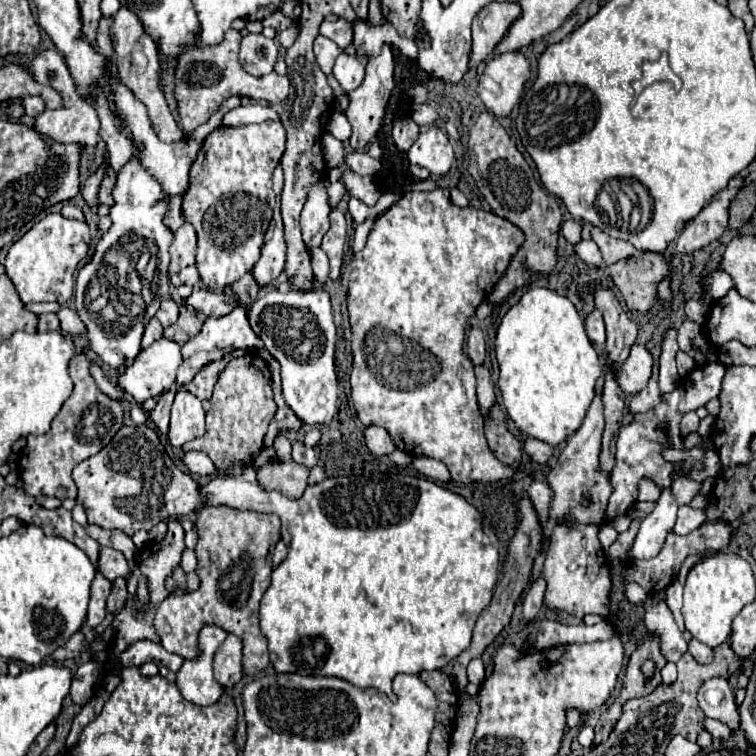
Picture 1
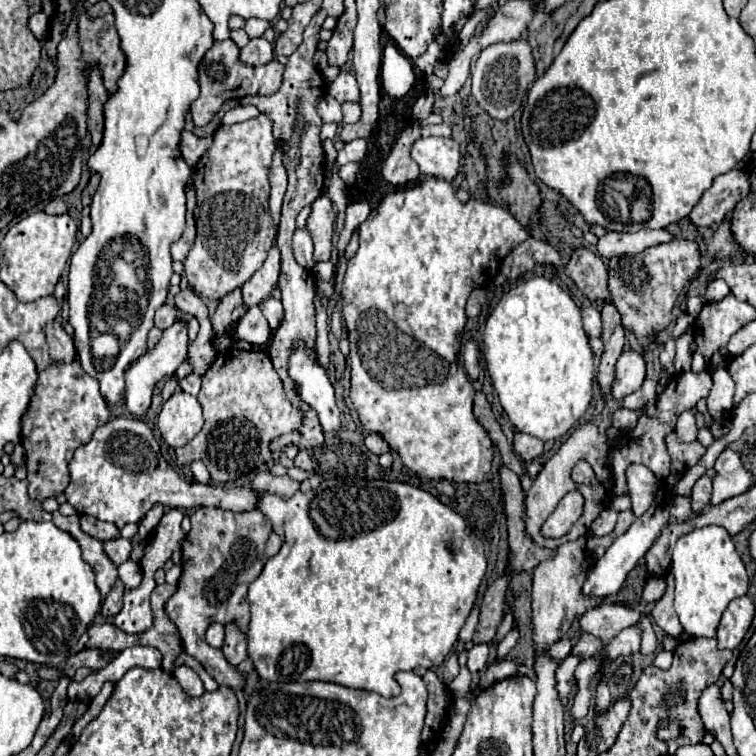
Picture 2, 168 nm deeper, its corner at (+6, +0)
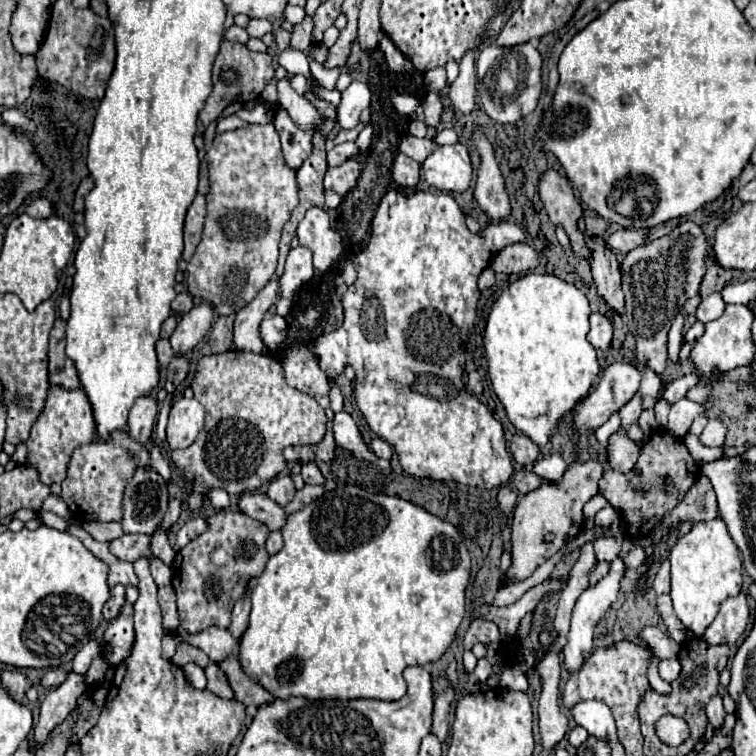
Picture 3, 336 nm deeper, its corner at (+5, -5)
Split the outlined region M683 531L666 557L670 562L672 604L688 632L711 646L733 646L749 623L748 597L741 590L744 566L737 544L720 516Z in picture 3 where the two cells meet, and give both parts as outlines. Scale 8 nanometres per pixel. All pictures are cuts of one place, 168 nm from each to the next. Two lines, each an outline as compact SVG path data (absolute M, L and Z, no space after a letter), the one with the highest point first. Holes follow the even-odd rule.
M720 516L707 522L696 523L683 531L666 557L670 562L672 604L675 614L688 632L702 638L713 623L721 603L741 593L744 566L737 544Z
M741 592L721 603L717 616L705 630L702 639L711 646L733 646L743 635L750 620L747 600L745 592Z

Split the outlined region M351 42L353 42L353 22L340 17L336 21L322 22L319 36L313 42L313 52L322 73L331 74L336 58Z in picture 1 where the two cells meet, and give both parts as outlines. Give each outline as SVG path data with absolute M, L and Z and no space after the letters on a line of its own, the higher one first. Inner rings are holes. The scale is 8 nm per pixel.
M340 17L336 21L323 21L319 35L330 38L344 51L353 42L353 22Z
M319 35L314 39L313 52L316 57L316 62L325 75L331 74L335 60L342 51L333 40L326 38L326 36Z

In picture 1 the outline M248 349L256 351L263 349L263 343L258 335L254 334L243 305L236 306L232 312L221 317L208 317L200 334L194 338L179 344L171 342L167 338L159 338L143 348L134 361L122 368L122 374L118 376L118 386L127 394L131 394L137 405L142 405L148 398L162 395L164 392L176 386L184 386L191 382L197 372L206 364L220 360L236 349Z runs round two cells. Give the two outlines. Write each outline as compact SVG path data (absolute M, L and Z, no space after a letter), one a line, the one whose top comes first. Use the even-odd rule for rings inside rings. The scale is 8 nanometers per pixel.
M243 305L236 306L232 312L224 316L218 318L208 317L204 321L200 334L181 344L182 362L177 369L176 386L184 386L186 383L191 382L192 378L206 364L222 359L223 356L230 354L230 352L237 348L245 348L250 351L263 349L261 338L258 338L258 335L254 334L252 328L250 328Z
M159 338L148 348L141 349L134 361L122 368L122 374L117 380L118 386L127 394L131 394L135 403L140 406L148 398L162 395L174 388L177 369L181 362L181 344L171 342L167 338Z

